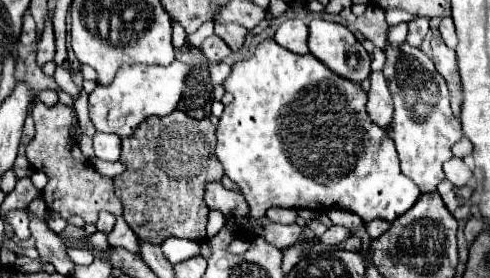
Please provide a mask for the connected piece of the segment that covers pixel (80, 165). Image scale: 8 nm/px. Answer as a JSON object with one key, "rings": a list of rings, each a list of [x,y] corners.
{"rings":[[[39,99],[33,105],[31,117],[35,121],[35,137],[27,145],[27,159],[37,169],[43,171],[49,177],[47,187],[43,189],[43,197],[47,201],[47,207],[51,211],[57,211],[63,219],[69,219],[71,215],[79,215],[85,219],[85,223],[97,223],[99,211],[109,211],[113,215],[121,215],[123,207],[113,191],[113,179],[99,175],[89,161],[83,159],[77,141],[73,139],[73,123],[77,119],[73,107],[55,103],[53,107],[47,107]]]}

